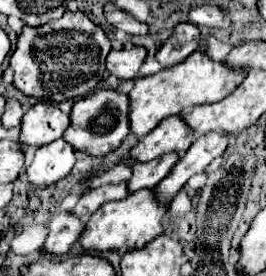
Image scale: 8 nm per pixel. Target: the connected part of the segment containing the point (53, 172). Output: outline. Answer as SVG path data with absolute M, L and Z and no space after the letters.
M55 139L35 149L35 155L27 167L27 175L33 185L51 185L69 175L73 165L75 147L69 145L65 139Z

